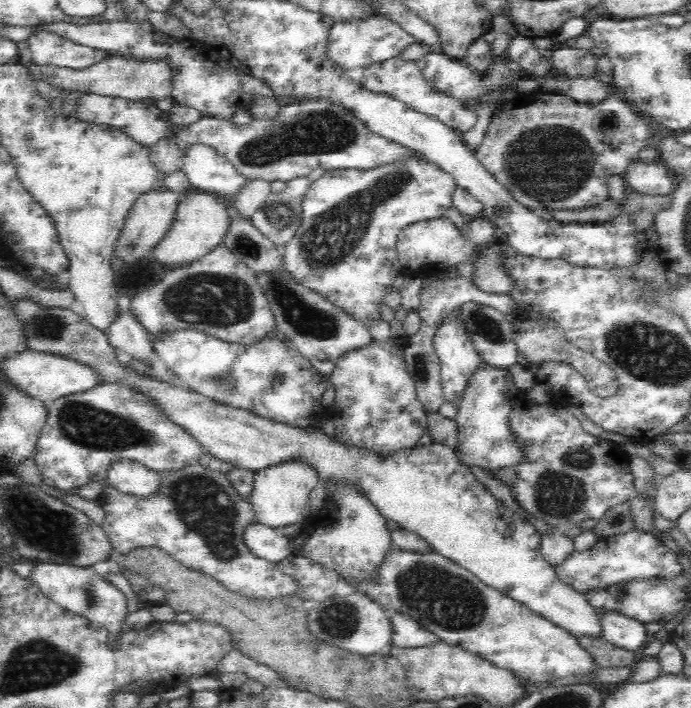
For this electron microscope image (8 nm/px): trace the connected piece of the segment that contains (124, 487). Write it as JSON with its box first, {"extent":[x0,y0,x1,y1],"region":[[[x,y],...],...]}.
{"extent":[107,458,159,497],"region":[[[121,458],[112,461],[107,470],[107,484],[123,493],[130,493],[143,497],[153,493],[159,485],[159,473],[150,470],[144,464]]]}

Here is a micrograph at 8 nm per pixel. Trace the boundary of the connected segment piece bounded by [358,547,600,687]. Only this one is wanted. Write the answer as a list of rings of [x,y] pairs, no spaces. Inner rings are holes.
[[[397,547],[392,548],[386,562],[382,562],[380,578],[376,582],[360,582],[358,590],[382,606],[392,607],[396,614],[408,614],[418,625],[428,629],[447,644],[478,655],[499,668],[510,670],[519,679],[546,684],[566,678],[577,678],[584,680],[584,684],[597,686],[591,679],[595,678],[596,670],[600,667],[594,657],[583,650],[574,635],[536,615],[513,598],[484,584],[475,574],[440,556],[440,553],[414,554]]]

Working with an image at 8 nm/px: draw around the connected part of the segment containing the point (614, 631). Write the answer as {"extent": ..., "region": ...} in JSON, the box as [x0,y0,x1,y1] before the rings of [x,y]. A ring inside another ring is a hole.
{"extent":[601,612,650,653],"region":[[[607,612],[601,617],[601,636],[613,646],[641,653],[650,642],[648,630],[643,622],[624,617],[618,612]]]}

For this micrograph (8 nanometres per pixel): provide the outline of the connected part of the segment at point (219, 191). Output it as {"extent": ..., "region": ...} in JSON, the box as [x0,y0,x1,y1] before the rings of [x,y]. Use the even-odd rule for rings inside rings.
{"extent":[180,142,245,197],"region":[[[196,142],[181,150],[180,172],[192,185],[192,191],[216,194],[219,197],[233,197],[245,178],[235,167],[210,146]]]}

